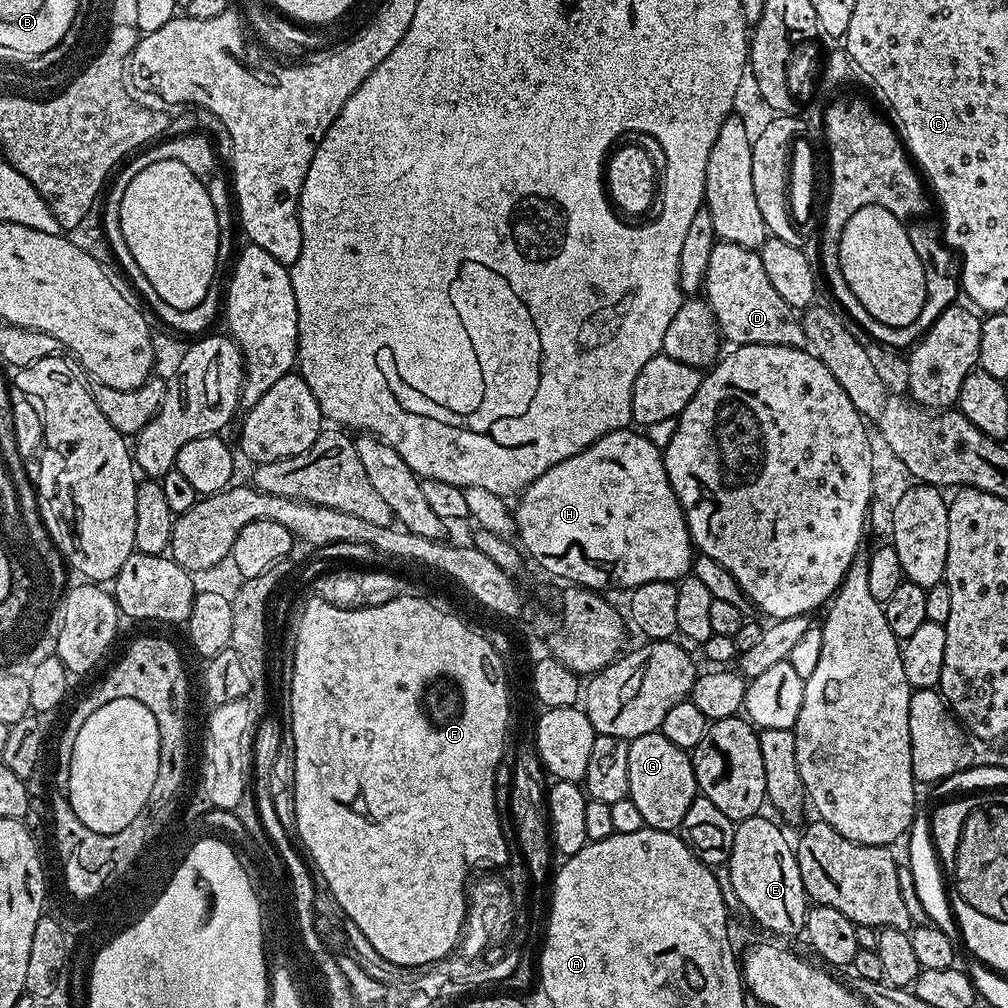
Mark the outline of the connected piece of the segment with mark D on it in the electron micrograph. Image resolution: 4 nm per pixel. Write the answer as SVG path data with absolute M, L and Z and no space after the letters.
M717 239L716 245L710 250L710 260L706 265L702 296L708 301L721 337L727 343L729 340L729 345L805 347L800 316L789 304L782 302L778 290L774 290L774 285L770 283L770 277L762 266L759 251Z

